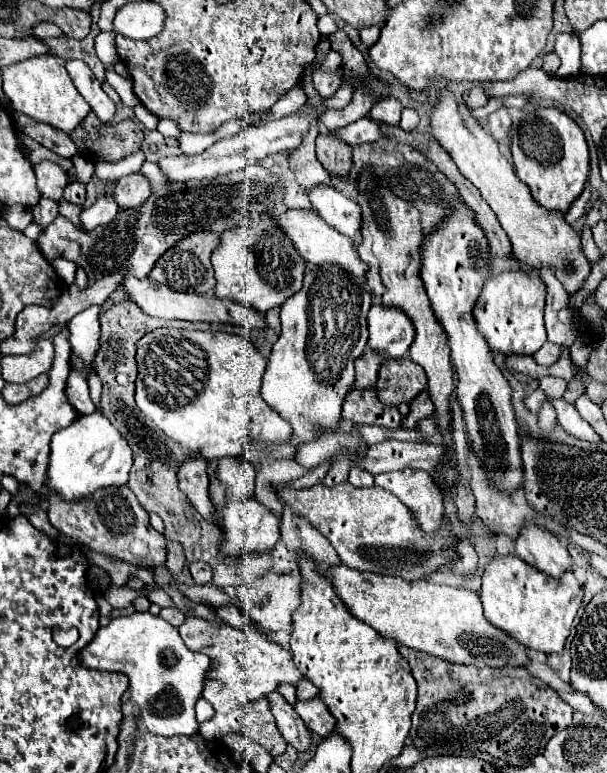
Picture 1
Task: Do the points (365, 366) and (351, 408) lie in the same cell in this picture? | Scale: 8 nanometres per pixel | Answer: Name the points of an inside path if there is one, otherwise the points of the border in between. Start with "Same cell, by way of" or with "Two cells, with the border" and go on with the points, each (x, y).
Two cells, with the border (351, 390), (363, 391), (374, 388)

